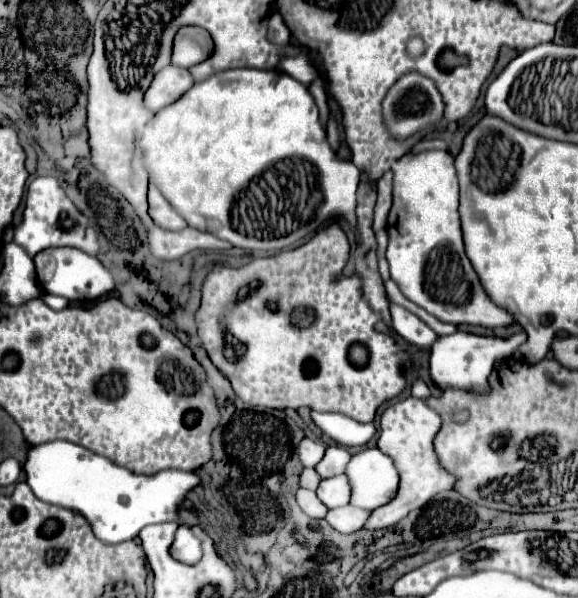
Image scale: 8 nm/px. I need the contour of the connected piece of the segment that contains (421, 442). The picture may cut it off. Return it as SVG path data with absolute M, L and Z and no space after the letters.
M415 397L399 401L383 411L377 447L385 451L389 457L393 457L393 461L397 463L397 471L401 475L401 483L399 483L397 497L385 507L375 509L365 529L391 527L399 523L409 511L423 507L435 495L443 491L451 491L455 487L455 477L441 467L439 457L433 447L433 439L439 429L441 429L441 417L425 401L415 399Z

